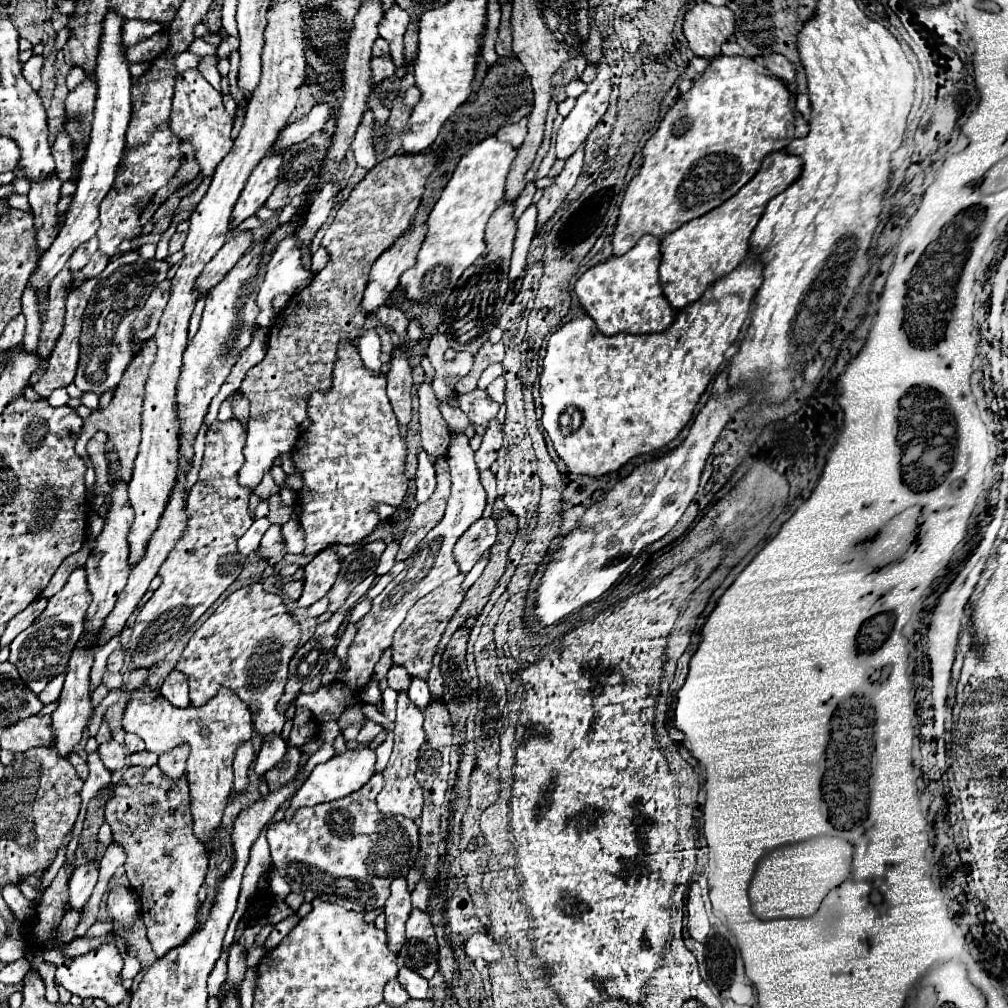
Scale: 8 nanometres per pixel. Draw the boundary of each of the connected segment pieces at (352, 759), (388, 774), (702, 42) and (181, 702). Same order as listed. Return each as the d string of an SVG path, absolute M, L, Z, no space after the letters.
M365 747L365 749L347 749L345 753L331 757L327 763L317 765L313 769L313 773L309 775L309 779L303 783L303 787L293 797L291 807L285 811L285 821L291 821L295 811L301 809L301 807L313 807L313 805L319 805L319 803L329 803L329 801L335 801L335 799L341 799L341 797L355 793L375 773L375 761L377 761L375 751Z
M399 693L397 699L397 719L395 719L395 745L393 745L393 753L389 759L389 765L383 771L385 777L385 787L377 797L377 805L383 813L393 813L393 815L405 815L405 817L413 817L417 819L421 815L421 807L423 807L423 789L415 779L415 771L417 771L417 757L419 757L419 749L423 745L425 739L425 731L423 731L423 713L419 713L419 709L415 709L415 705L411 705L407 693Z
M697 3L683 23L685 37L697 57L713 59L721 55L721 45L733 35L735 19L731 9L711 3Z
M171 671L161 687L161 695L175 707L187 707L189 703L189 689L187 689L187 677L179 671Z

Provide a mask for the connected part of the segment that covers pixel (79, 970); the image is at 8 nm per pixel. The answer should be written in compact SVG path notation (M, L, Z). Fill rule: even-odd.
M113 931L109 935L113 939L107 945L103 945L103 947L99 947L95 951L89 951L89 953L81 955L81 957L73 957L73 959L63 957L63 951L57 947L57 949L45 951L43 959L47 963L55 965L55 969L57 969L55 981L59 985L63 985L69 993L73 993L73 995L77 995L81 999L87 999L87 997L91 997L91 999L103 999L107 1005L115 1007L115 1005L119 1005L119 1003L123 1003L127 999L129 991L123 987L121 975L119 975L121 969L123 969L123 959L121 959L121 955L119 955L119 951L115 947L117 931Z

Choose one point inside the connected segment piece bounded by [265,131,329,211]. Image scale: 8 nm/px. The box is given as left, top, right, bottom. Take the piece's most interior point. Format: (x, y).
(300, 163)

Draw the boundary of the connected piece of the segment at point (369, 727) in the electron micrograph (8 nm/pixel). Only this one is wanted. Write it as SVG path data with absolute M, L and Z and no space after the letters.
M367 721L367 723L361 727L359 735L357 735L357 743L369 745L369 743L377 737L377 733L381 733L381 731L383 731L381 725L377 725L377 723L373 723L373 721Z

